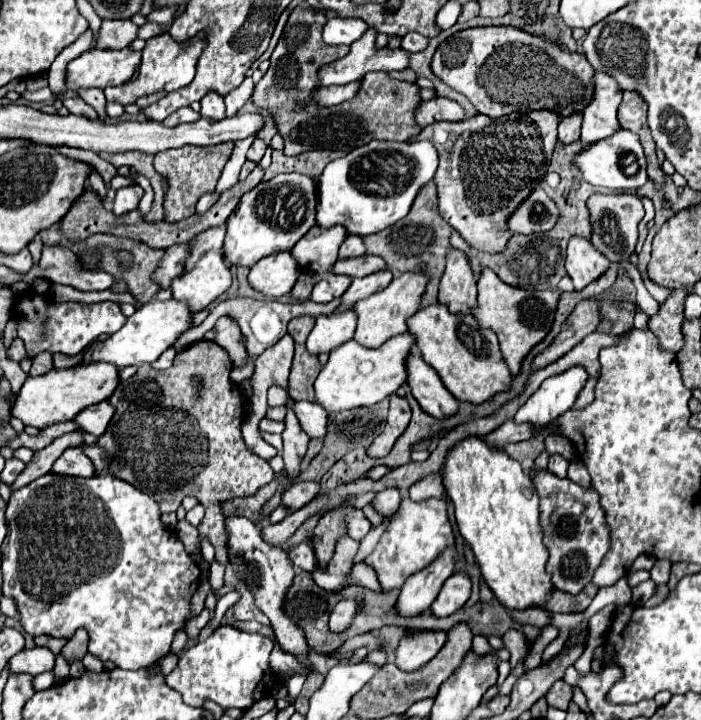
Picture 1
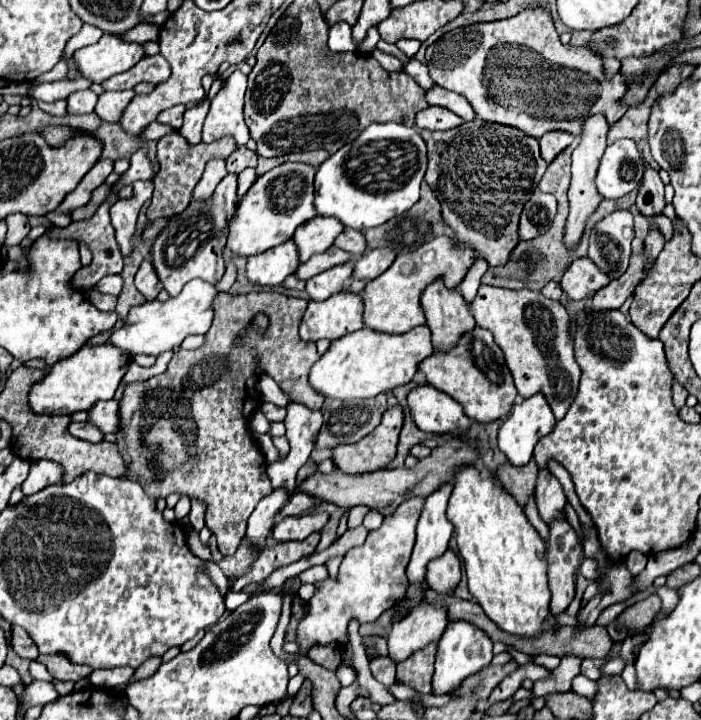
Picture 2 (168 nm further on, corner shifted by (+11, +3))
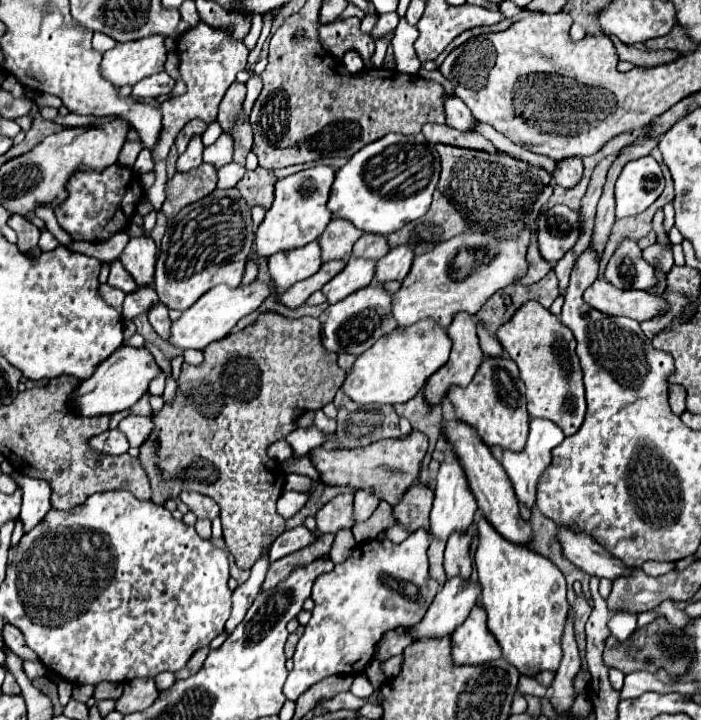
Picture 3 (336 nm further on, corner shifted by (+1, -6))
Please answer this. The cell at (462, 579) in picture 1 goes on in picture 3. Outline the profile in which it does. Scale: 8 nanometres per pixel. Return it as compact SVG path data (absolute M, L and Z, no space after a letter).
M456 533L448 537L446 553L444 553L444 569L448 577L464 577L470 579L472 573L472 557L470 557L472 535L470 533Z

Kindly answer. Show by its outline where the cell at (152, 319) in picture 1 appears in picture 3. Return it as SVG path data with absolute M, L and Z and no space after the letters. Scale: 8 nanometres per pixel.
M252 281L250 285L240 285L236 289L228 287L228 285L216 285L214 289L210 289L208 293L204 293L190 309L186 309L182 313L182 317L172 323L172 337L170 337L170 345L180 347L180 349L204 349L206 345L226 337L230 333L230 329L248 313L256 311L266 297L272 293L272 287L264 281Z

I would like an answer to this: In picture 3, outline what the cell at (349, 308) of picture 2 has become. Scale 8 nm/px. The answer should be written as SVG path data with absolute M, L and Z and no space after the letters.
M372 281L360 291L348 295L346 299L330 305L322 313L320 321L322 321L322 343L326 345L326 349L336 353L352 353L356 357L362 355L366 349L370 349L380 337L398 327L398 323L392 317L392 295L378 281Z

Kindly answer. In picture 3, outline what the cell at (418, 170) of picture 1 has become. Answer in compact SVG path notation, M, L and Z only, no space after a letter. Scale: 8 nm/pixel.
M388 133L386 137L362 147L342 169L338 169L328 199L328 209L336 217L352 221L366 233L390 235L430 209L438 177L438 151L422 133Z

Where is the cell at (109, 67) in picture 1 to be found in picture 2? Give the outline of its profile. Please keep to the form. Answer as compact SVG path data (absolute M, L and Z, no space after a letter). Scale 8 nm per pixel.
M102 34L96 44L76 50L74 62L78 66L78 76L100 84L102 80L130 70L142 56L144 50L140 44L128 44L118 40L118 36Z

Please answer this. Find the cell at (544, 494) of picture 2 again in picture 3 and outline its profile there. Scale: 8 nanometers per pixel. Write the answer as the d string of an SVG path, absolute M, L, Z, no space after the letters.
M558 527L558 539L562 543L564 555L570 557L570 561L574 561L574 565L588 575L616 579L624 577L626 571L634 571L634 567L626 567L624 561L618 561L612 553L608 553L602 545L598 545L592 537L584 533L574 533L570 529Z

